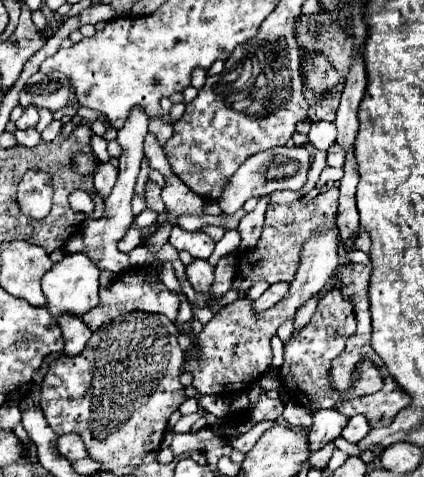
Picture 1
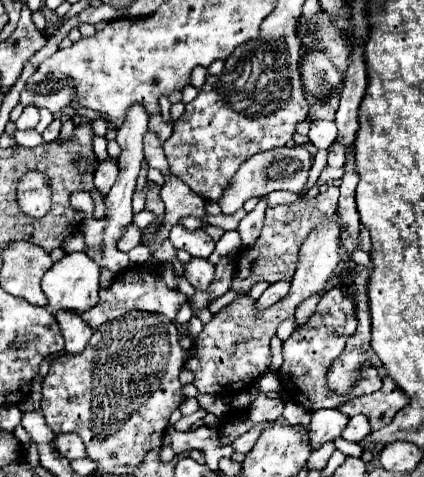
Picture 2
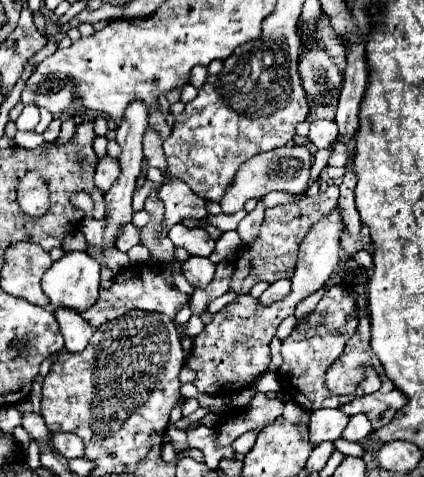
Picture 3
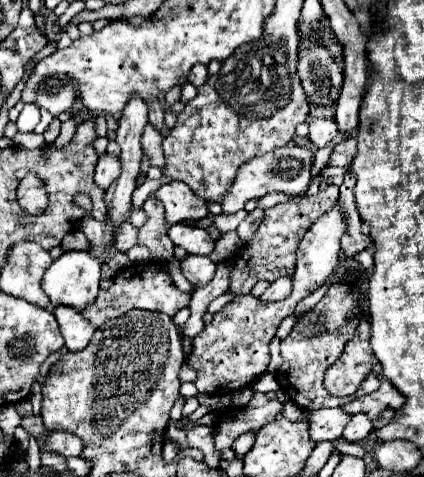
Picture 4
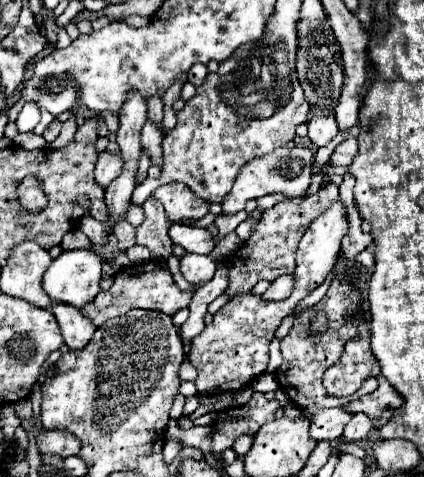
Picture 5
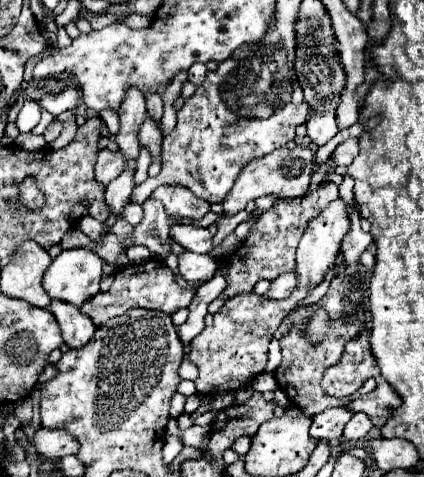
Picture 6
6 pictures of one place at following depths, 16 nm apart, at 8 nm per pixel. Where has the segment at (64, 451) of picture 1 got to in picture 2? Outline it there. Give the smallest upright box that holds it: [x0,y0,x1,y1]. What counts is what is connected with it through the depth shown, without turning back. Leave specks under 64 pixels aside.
[54,434,84,460]

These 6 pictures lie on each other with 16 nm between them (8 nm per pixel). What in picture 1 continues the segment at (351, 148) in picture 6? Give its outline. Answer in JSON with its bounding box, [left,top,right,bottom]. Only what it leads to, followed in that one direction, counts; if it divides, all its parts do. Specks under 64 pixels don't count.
[326,144,344,168]

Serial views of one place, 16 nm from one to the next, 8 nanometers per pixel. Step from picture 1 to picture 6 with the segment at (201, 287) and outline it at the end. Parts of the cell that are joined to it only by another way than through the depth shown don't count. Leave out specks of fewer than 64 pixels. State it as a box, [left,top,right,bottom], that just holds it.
[178,252,216,284]

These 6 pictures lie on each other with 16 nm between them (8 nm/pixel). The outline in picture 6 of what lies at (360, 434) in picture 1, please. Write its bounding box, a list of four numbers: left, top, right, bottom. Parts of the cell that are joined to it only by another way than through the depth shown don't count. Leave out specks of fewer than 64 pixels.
[344,412,372,442]

